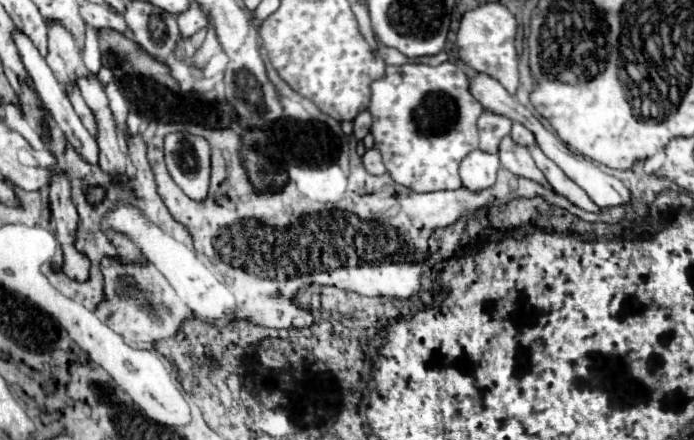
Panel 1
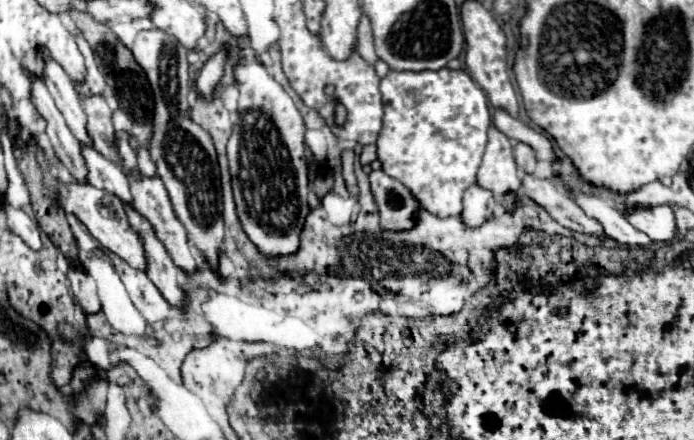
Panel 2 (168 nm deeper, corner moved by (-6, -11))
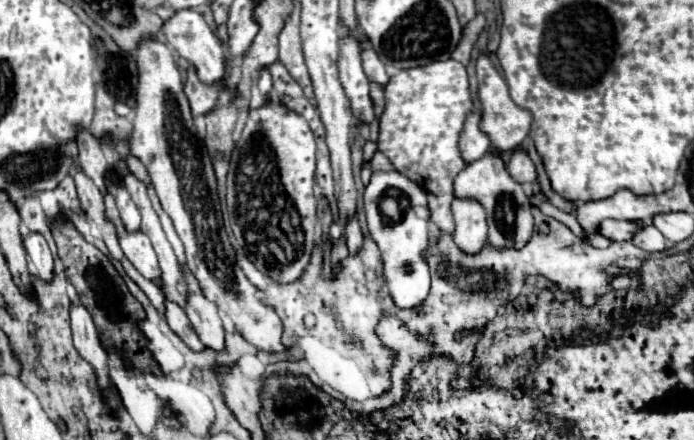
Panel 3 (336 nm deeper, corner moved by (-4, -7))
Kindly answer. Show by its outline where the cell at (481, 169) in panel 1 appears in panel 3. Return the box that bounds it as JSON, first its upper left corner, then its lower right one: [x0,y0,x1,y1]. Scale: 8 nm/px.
[453,198,487,252]

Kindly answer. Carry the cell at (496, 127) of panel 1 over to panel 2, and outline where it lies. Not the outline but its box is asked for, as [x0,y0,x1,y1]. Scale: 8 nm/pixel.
[477,128,521,212]

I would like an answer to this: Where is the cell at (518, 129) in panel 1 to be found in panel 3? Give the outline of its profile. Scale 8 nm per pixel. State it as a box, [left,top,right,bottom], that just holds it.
[507,148,535,182]

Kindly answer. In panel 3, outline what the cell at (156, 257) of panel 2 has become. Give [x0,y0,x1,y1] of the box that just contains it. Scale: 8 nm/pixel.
[165,298,205,350]

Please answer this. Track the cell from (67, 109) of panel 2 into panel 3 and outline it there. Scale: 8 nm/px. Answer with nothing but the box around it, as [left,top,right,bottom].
[75,128,109,194]

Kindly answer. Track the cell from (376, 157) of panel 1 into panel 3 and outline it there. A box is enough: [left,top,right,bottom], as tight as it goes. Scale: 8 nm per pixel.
[365,172,429,308]

